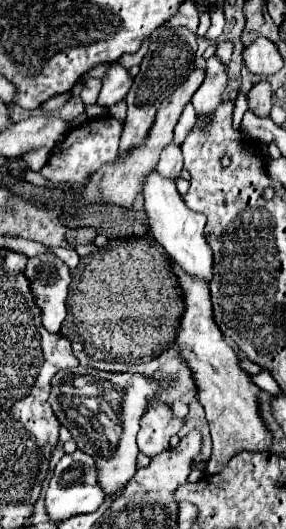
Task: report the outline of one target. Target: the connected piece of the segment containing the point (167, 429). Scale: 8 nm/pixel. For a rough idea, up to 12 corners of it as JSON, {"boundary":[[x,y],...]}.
{"boundary":[[153,400],[141,418],[139,450],[149,458],[171,446],[183,420]]}

